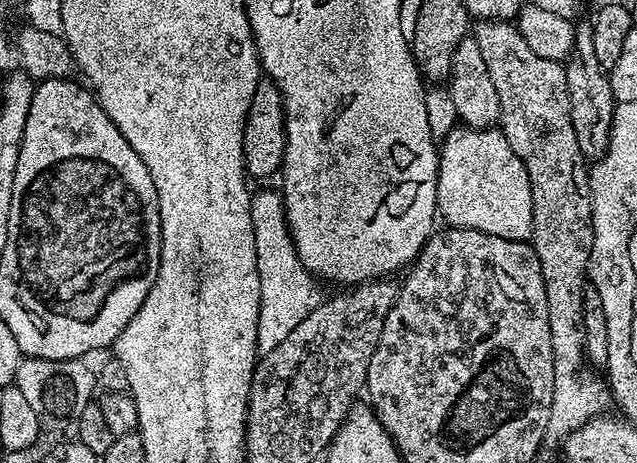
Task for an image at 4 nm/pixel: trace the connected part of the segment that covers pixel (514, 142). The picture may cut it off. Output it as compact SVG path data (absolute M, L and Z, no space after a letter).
M483 19L475 22L472 27L472 36L480 47L480 54L484 57L484 62L487 65L488 76L492 79L492 83L496 87L496 94L499 97L499 109L501 111L500 130L506 136L506 140L516 153L516 157L520 157L520 161L524 161L524 165L528 169L528 181L532 185L532 209L534 210L534 234L532 236L532 246L536 257L540 261L540 269L542 276L546 282L546 296L548 297L548 329L552 333L552 357L554 358L554 392L552 393L552 413L548 417L548 425L544 436L545 442L561 444L566 436L573 433L577 427L584 425L590 419L596 418L597 415L607 414L612 407L612 387L605 378L602 379L597 375L595 368L591 366L586 358L586 330L584 329L584 317L582 316L582 306L584 305L584 289L588 285L587 271L589 269L589 254L596 250L596 228L594 226L594 206L590 200L590 176L588 174L588 159L582 154L580 149L580 141L576 137L576 129L572 125L572 117L570 116L570 98L568 97L568 89L566 88L566 69L561 62L553 59L545 59L536 53L532 53L532 49L528 45L528 41L524 41L517 27L513 22L503 21L501 19Z

